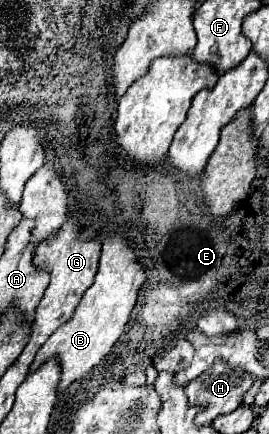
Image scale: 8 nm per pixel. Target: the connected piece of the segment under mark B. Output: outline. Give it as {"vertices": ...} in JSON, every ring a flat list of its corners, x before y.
{"vertices":[[109,234,103,240,103,252,101,252,101,262,99,262,99,272,95,276,95,282,87,288,83,294,75,314,71,316,69,322,65,322,61,328,57,328,49,340,43,344,43,348,37,352,31,372,35,372,45,360,51,356,57,356,61,362,61,382,59,382,59,392,63,392,71,382,79,380,85,376,93,366,97,366,113,348,113,344,119,340,123,334,129,314,137,302,139,294,139,270,143,266,139,264,137,256,133,254,133,248,127,244,125,236,121,234]]}

